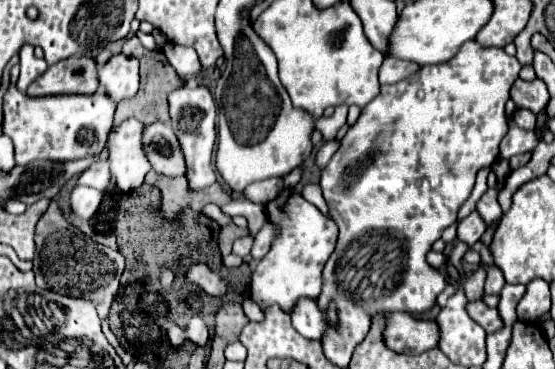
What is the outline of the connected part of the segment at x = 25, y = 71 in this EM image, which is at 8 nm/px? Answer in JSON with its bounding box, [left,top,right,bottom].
[16,46,48,92]

